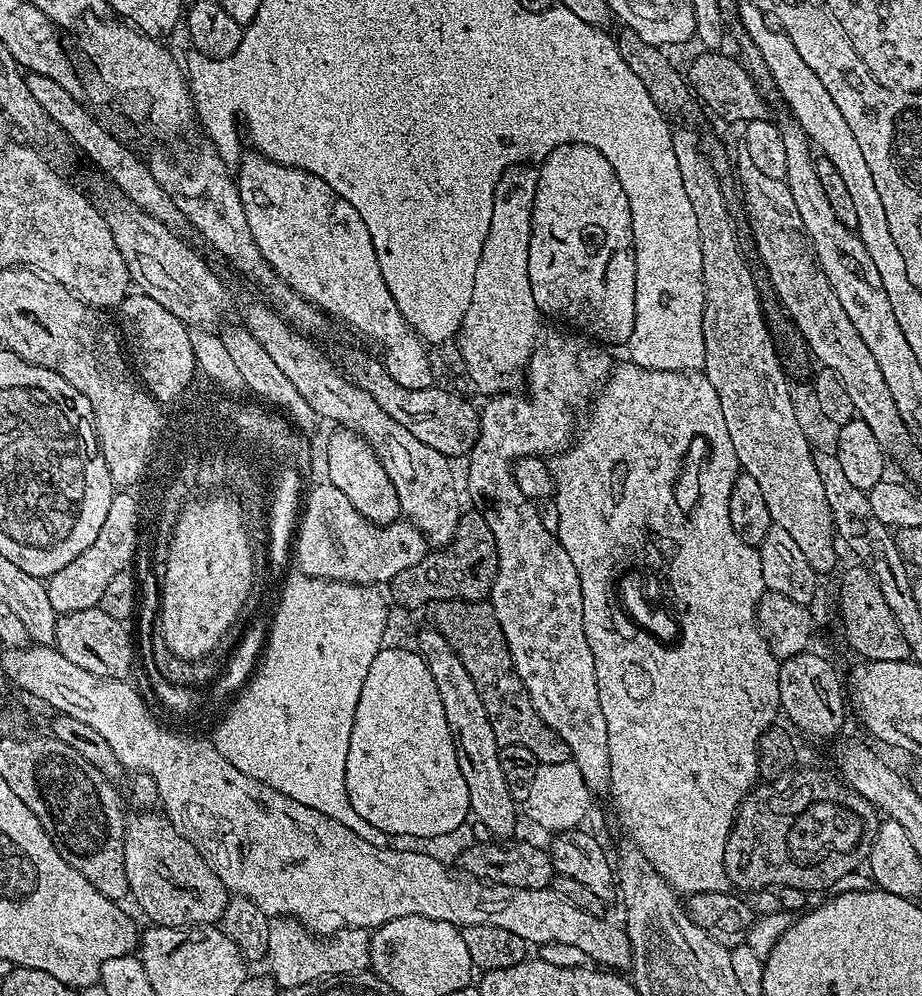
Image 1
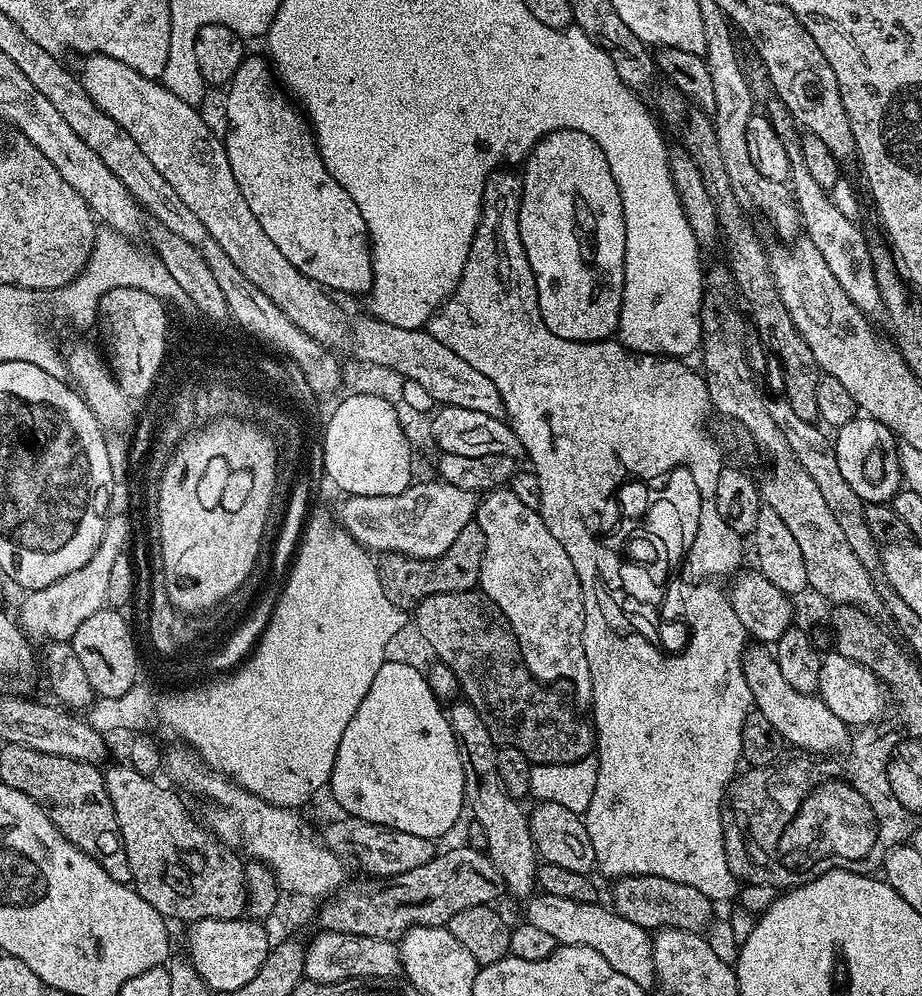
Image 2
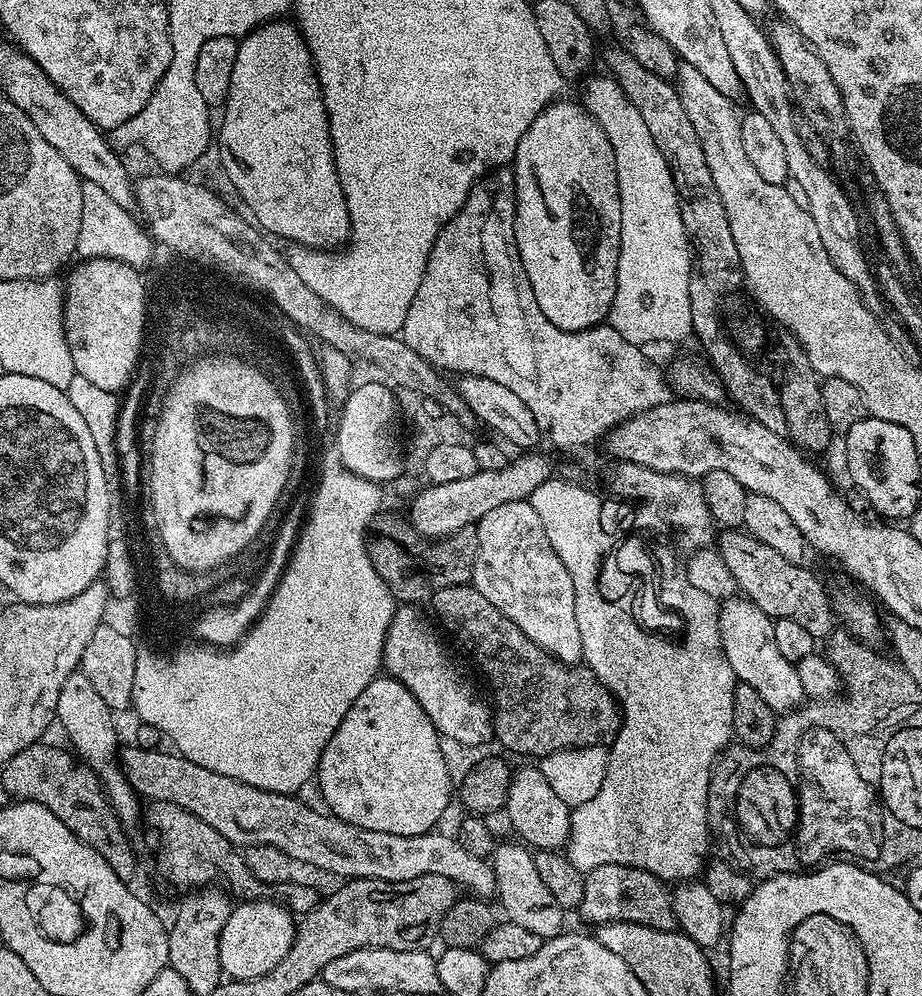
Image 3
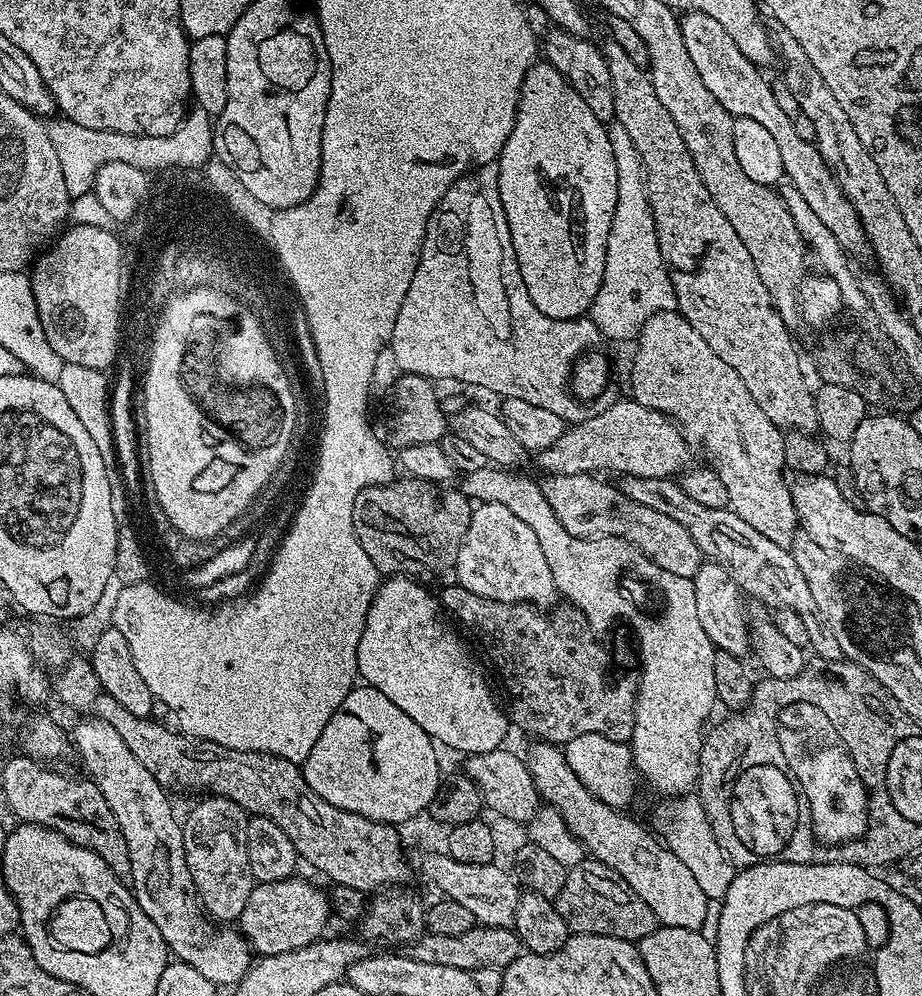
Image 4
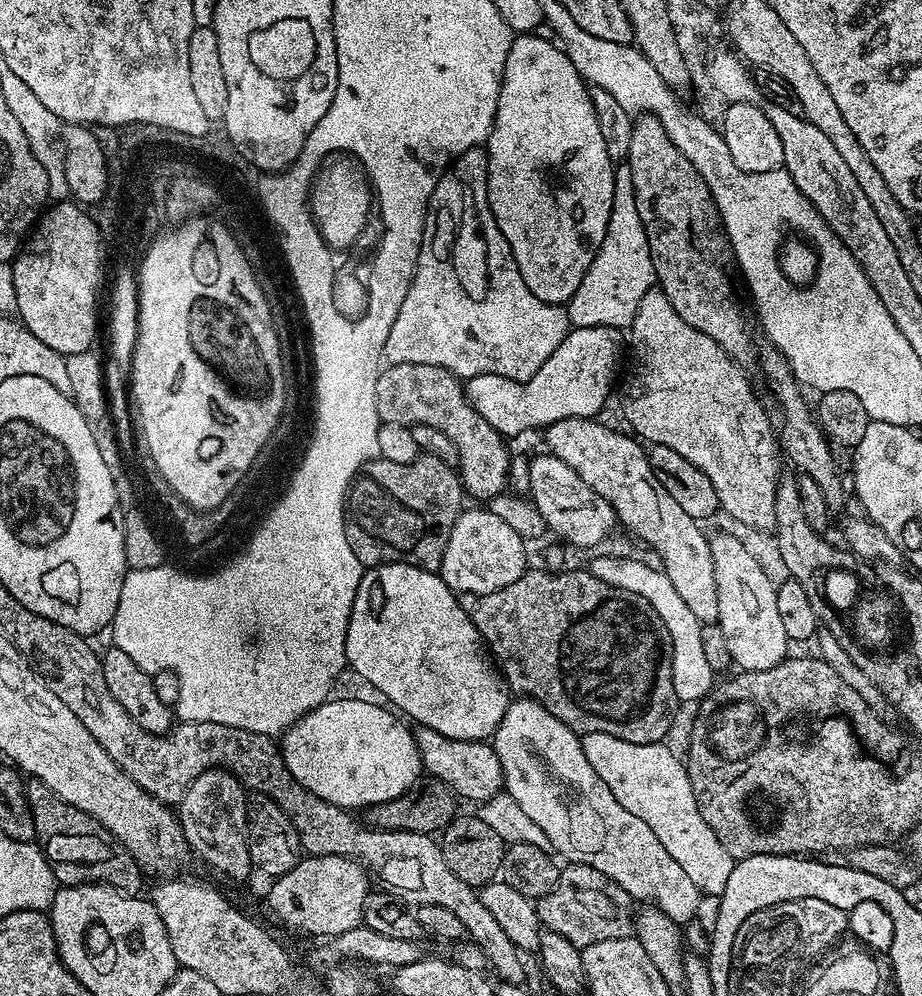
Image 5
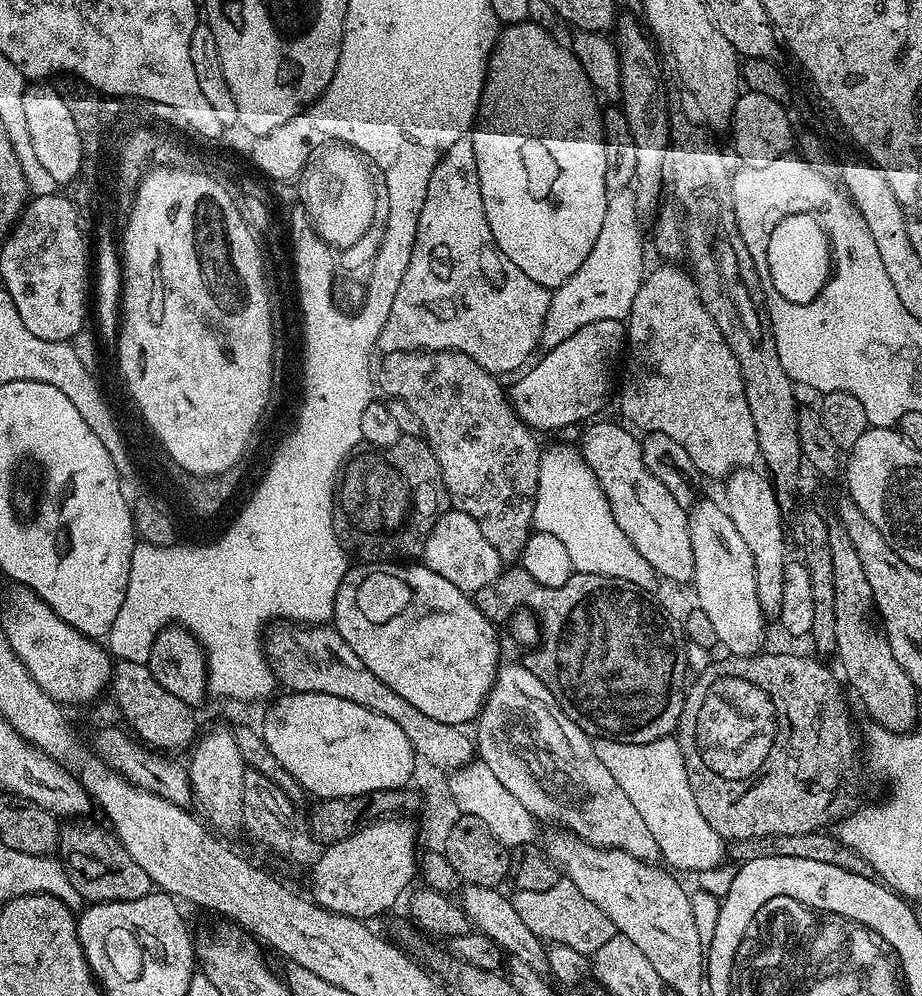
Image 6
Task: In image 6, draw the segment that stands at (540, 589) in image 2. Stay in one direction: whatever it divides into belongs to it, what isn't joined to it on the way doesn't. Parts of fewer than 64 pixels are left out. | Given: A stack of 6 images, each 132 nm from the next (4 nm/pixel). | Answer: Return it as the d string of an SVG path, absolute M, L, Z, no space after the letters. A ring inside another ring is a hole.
M444 510L437 515L436 525L430 530L424 543L422 560L427 568L434 570L434 574L442 574L442 578L454 582L458 590L469 594L482 590L486 582L494 582L494 578L498 578L502 571L498 550L494 550L494 546L486 542L478 522L474 522L470 514L462 514L455 510Z

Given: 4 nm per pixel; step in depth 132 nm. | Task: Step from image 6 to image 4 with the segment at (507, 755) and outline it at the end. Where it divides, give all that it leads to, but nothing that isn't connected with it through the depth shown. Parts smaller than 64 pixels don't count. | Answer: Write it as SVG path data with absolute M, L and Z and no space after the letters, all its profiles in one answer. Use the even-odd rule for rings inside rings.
M536 742L533 745L528 756L526 755L526 763L534 778L534 786L538 790L540 799L545 805L558 810L558 814L564 819L568 829L584 845L585 853L591 859L598 860L607 868L615 870L628 883L630 890L634 890L634 894L638 894L638 898L642 898L642 902L646 902L646 906L650 906L650 910L654 910L657 921L663 927L698 930L706 919L709 899L706 894L702 894L702 886L698 886L698 881L695 880L694 874L690 874L688 867L683 862L678 862L676 855L651 831L648 833L638 821L631 820L630 817L624 816L628 814L611 808L606 802L596 799L596 795L581 782L578 774L574 774L574 770L570 770L563 751L557 745L543 742Z

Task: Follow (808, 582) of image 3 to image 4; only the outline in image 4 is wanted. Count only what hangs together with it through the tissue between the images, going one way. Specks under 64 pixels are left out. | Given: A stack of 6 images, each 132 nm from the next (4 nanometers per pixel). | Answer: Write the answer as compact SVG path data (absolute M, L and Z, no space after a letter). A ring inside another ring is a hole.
M622 474L616 482L619 492L639 505L658 510L676 522L684 525L692 539L700 548L703 557L722 566L730 574L743 595L751 596L776 611L788 608L801 615L805 623L809 649L820 656L821 661L830 662L842 658L841 647L834 632L826 626L821 611L815 605L810 586L803 577L798 562L794 559L791 549L778 546L765 535L753 529L747 522L741 520L729 508L709 508L695 499L691 499L682 490L679 481L668 477L638 478L637 475ZM751 595L751 596L750 596Z

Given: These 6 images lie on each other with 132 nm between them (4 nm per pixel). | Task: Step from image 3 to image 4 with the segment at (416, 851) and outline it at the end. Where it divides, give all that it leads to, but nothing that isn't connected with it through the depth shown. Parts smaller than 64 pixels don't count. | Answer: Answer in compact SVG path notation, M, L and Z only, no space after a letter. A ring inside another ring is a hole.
M432 853L421 855L420 872L437 888L441 897L459 902L466 906L470 914L474 914L477 925L486 927L512 928L516 923L516 911L522 892L517 881L507 871L489 864L474 862L458 862L448 853Z

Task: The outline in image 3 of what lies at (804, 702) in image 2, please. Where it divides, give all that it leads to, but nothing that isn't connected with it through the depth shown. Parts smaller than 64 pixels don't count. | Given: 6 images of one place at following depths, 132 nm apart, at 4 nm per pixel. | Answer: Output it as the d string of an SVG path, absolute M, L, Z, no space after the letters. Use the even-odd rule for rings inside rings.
M747 598L725 599L718 611L722 650L737 681L752 687L773 712L791 712L795 700L805 695L795 663L782 658L778 645L774 643L774 620Z

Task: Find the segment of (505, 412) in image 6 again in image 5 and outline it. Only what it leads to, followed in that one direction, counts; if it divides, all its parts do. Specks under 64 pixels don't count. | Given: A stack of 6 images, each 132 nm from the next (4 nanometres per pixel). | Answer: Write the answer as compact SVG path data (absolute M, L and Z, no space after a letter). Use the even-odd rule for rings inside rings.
M414 362L405 364L388 364L381 367L378 386L374 390L374 406L378 406L380 423L400 423L404 425L425 424L432 426L446 434L454 442L458 450L458 475L465 493L469 497L477 496L477 501L487 502L492 497L503 493L510 483L510 461L508 462L508 448L505 437L498 430L490 426L478 411L474 410L464 393L461 377L442 366L418 366Z

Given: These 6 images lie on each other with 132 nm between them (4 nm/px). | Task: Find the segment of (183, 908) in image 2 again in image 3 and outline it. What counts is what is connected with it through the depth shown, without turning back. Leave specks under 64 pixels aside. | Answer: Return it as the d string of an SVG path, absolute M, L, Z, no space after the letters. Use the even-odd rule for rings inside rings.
M153 800L143 809L142 816L146 824L148 820L149 826L156 831L156 836L160 839L160 849L156 852L156 868L166 883L173 884L176 888L184 888L183 890L200 890L205 886L215 885L212 884L215 880L221 880L224 883L221 884L223 891L237 901L273 900L300 918L320 905L322 892L312 884L299 884L296 878L281 884L260 881L251 873L237 845L222 838L222 834L218 834L214 826L206 826L206 822L190 814L190 810L174 806L174 802Z

